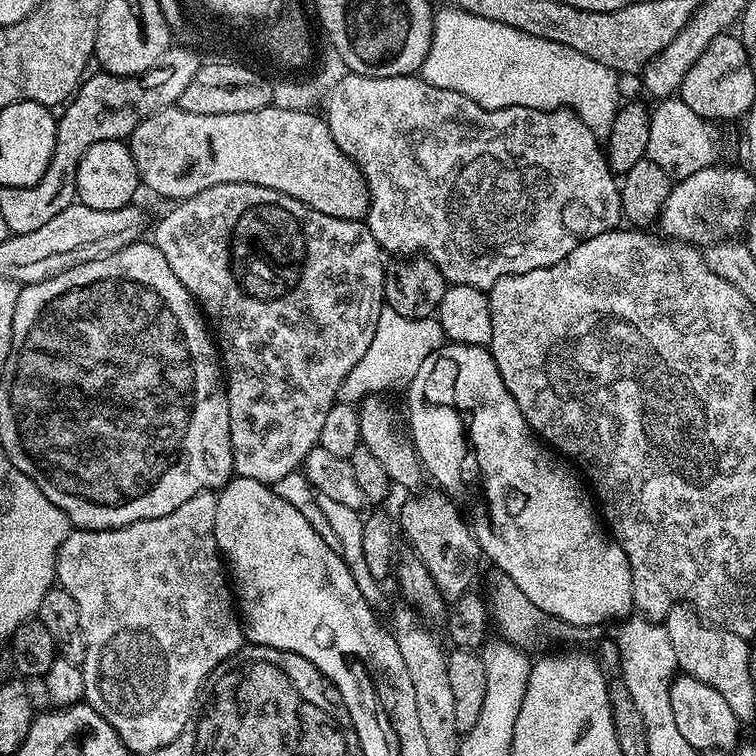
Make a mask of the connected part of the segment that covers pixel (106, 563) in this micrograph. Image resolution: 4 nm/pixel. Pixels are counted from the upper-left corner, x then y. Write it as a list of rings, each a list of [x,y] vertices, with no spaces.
[[[199,492],[190,498],[190,502],[182,502],[178,510],[166,514],[162,518],[150,518],[128,524],[124,528],[104,528],[100,532],[93,532],[90,528],[76,528],[69,531],[67,538],[56,555],[56,578],[59,587],[64,588],[78,602],[78,614],[82,618],[82,634],[86,638],[86,654],[84,655],[84,700],[94,710],[114,726],[120,735],[120,740],[128,747],[129,753],[144,752],[151,754],[162,746],[174,742],[178,734],[192,717],[192,709],[196,707],[196,697],[204,687],[206,678],[226,658],[233,656],[245,643],[246,632],[242,627],[241,617],[238,615],[238,604],[234,599],[234,588],[230,583],[229,573],[226,571],[225,561],[219,548],[216,547],[214,534],[214,514],[216,513],[217,493]]]

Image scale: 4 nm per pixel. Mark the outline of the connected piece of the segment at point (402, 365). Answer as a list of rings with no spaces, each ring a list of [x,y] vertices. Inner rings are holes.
[[[384,305],[379,312],[373,341],[359,359],[358,365],[350,370],[339,393],[349,403],[358,404],[366,395],[384,392],[386,391],[384,389],[394,386],[398,382],[409,383],[416,376],[422,362],[430,354],[437,352],[446,341],[447,336],[437,317],[409,320],[399,312],[395,312],[392,307]]]

